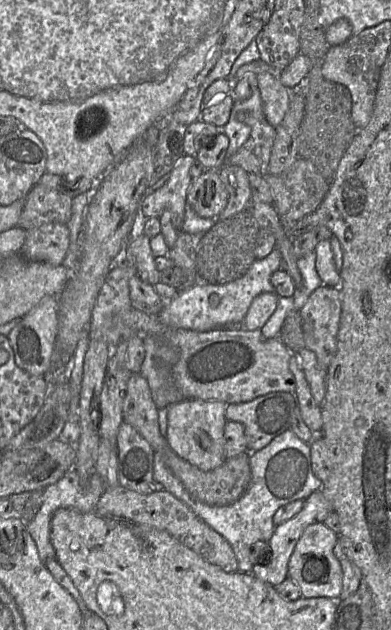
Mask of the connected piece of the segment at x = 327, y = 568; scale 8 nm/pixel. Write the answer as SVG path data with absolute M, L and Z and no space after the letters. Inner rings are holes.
M323 522L313 523L304 530L288 564L288 576L300 588L302 597L339 599L342 591L342 568L333 552L337 543L338 535Z

